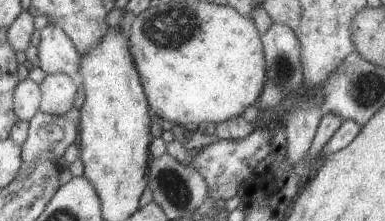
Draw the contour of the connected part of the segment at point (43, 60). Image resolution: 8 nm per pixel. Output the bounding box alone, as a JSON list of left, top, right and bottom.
[37,24,81,79]

